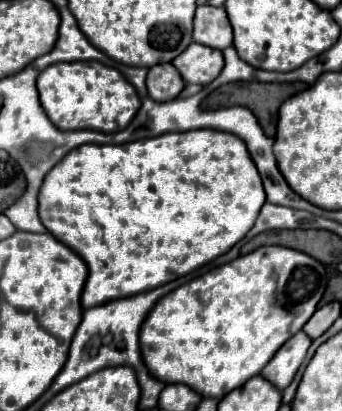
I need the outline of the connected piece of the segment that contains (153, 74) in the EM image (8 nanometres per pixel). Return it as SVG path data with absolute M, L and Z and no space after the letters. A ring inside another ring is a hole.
M155 65L147 73L147 89L149 97L155 101L171 101L185 87L179 71L169 65Z

